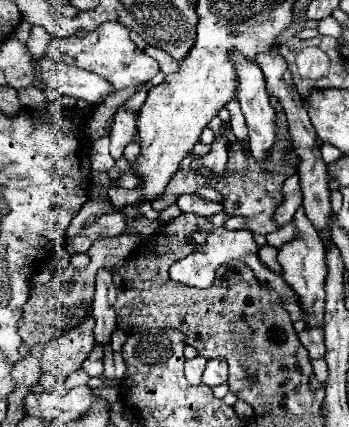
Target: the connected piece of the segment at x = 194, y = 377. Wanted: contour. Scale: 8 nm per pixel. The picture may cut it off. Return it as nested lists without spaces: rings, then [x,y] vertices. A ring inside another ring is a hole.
[[[194,357],[194,359],[188,359],[186,365],[184,365],[184,375],[186,375],[186,379],[190,381],[190,385],[200,385],[200,383],[202,383],[202,371],[204,371],[206,359],[202,361],[202,365],[200,365],[198,361],[200,361],[200,359]],[[188,365],[190,365],[190,367],[188,367]]]

